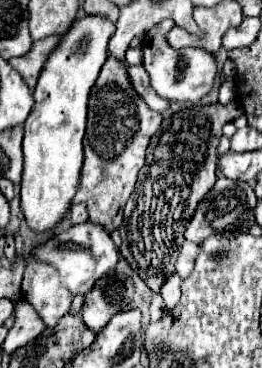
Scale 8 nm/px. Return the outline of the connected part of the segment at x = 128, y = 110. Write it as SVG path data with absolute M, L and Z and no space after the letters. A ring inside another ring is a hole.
M108 54L88 100L88 124L84 138L84 168L80 190L74 202L84 202L94 224L102 224L108 232L122 224L122 212L130 198L136 176L144 166L150 138L160 128L162 114L146 106L142 96L134 90L126 62Z

